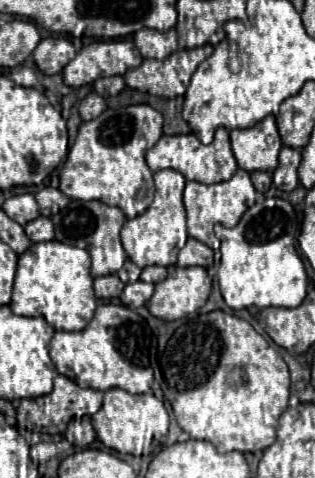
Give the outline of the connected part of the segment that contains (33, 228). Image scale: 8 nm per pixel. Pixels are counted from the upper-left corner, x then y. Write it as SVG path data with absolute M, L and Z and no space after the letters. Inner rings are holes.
M39 216L25 226L25 234L31 242L49 242L53 240L53 224L49 218Z

